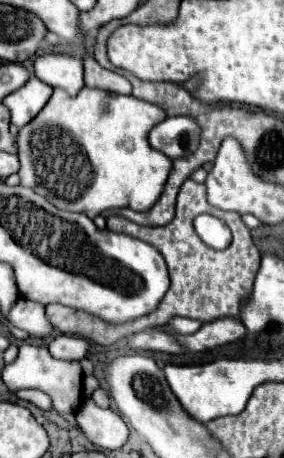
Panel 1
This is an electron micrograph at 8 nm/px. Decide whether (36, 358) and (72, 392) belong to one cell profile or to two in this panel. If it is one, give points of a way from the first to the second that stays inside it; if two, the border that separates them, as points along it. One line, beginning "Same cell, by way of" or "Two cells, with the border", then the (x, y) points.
Same cell, by way of (46, 379)

